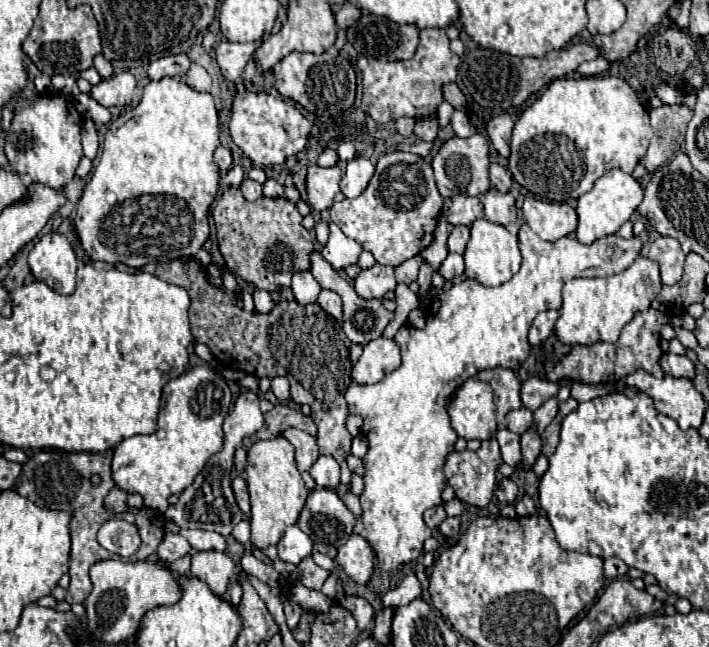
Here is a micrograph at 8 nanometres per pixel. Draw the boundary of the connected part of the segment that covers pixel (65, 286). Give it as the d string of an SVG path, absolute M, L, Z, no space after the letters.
M47 233L29 253L29 267L37 281L43 281L59 295L71 295L75 291L77 257L61 233Z

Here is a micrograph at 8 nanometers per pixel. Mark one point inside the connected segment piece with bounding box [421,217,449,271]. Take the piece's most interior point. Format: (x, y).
(437, 251)

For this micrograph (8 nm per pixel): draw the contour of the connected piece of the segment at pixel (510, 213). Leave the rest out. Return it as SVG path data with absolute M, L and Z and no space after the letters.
M489 189L479 199L485 205L485 219L487 221L507 227L507 225L511 225L517 219L517 209L515 209L515 197L513 197L513 193L501 195L499 191Z

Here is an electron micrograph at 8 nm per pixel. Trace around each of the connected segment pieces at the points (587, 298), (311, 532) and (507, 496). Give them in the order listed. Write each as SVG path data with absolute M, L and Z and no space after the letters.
M639 255L631 267L611 277L573 279L563 287L563 307L555 323L557 339L565 345L593 345L597 341L617 343L619 331L629 323L635 313L649 309L649 303L661 291L659 267L651 259Z
M313 489L297 525L315 543L341 547L353 533L355 515L339 499L335 489Z
M501 479L495 492L497 500L502 504L513 504L519 497L519 489L511 479Z

